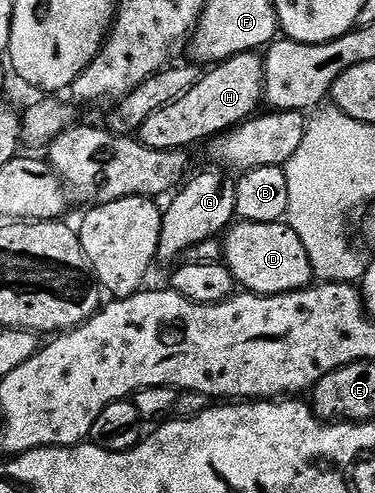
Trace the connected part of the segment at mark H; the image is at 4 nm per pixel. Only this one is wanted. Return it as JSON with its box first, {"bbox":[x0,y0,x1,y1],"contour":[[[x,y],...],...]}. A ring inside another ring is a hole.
{"bbox":[136,51,266,151],"contour":[[[258,51],[233,55],[231,59],[211,66],[207,71],[210,72],[199,77],[196,85],[188,89],[188,93],[164,109],[152,113],[152,117],[144,121],[136,135],[145,147],[157,151],[190,149],[193,143],[198,143],[201,139],[213,140],[238,124],[245,123],[259,110],[258,106],[263,106],[266,64]]]}

